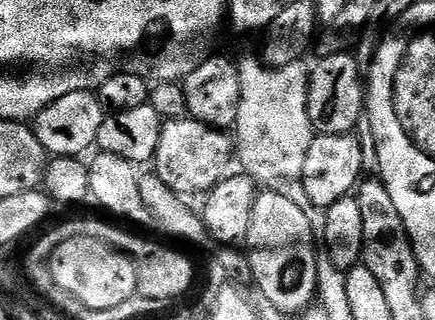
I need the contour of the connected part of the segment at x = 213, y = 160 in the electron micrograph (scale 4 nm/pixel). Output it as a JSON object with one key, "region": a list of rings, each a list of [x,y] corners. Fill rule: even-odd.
{"region":[[[166,121],[161,127],[156,165],[155,176],[163,179],[177,197],[182,197],[186,203],[192,202],[192,197],[205,199],[234,172],[235,141],[228,132],[212,129],[201,121]]]}

